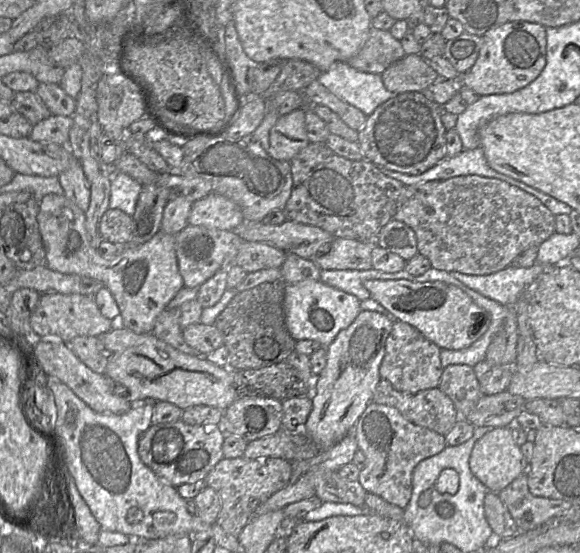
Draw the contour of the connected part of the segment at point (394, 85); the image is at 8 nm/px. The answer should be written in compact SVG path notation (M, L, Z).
M405 55L391 64L382 74L387 90L394 94L404 92L422 92L428 86L441 80L447 80L433 70L421 55Z

